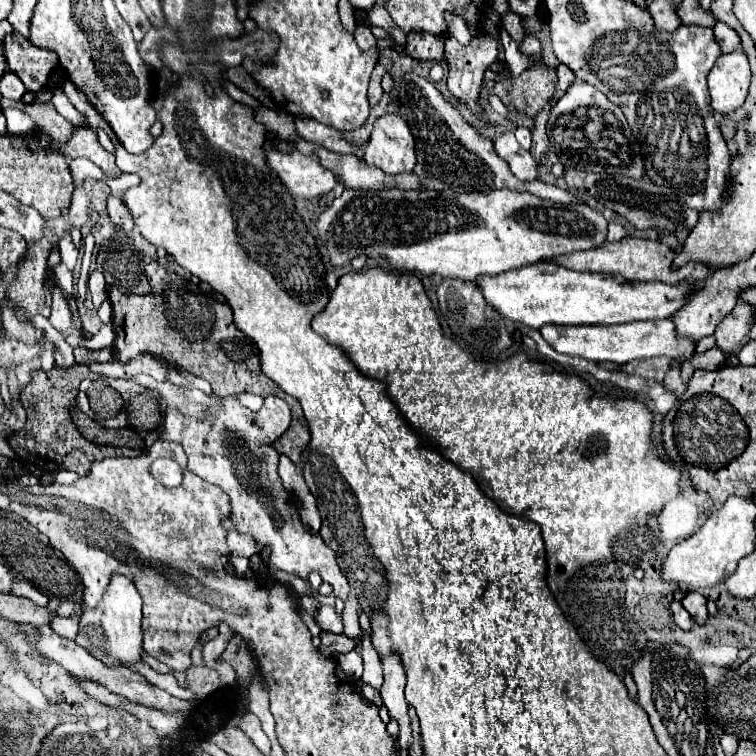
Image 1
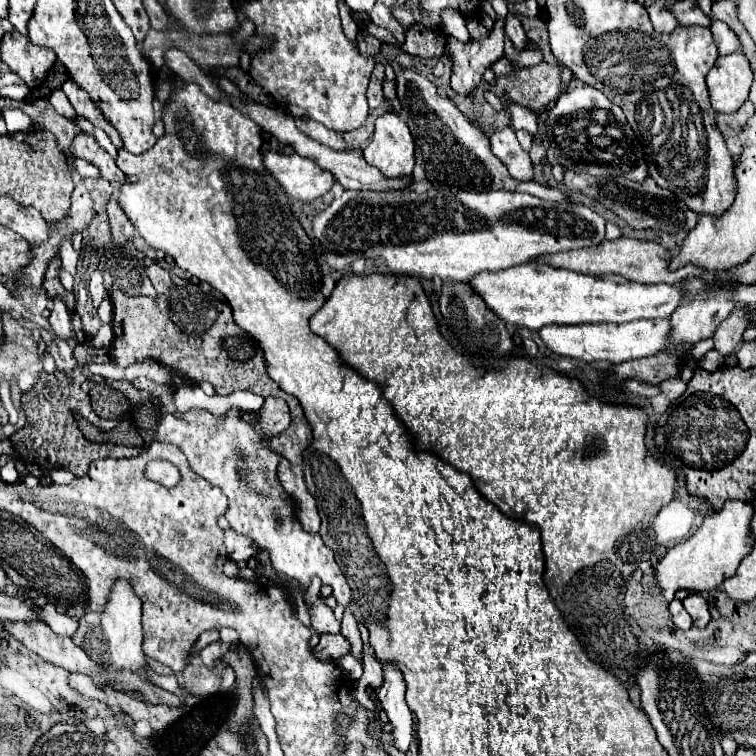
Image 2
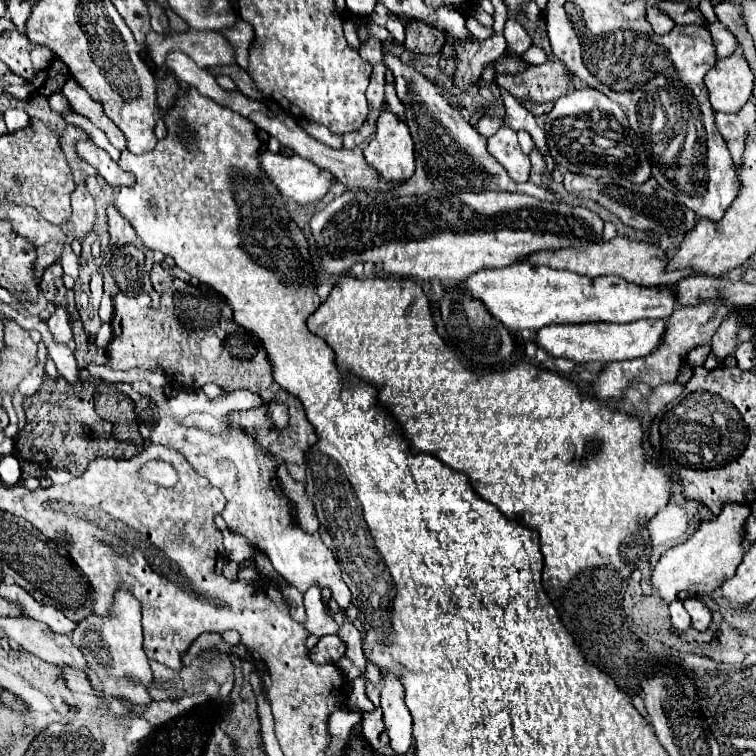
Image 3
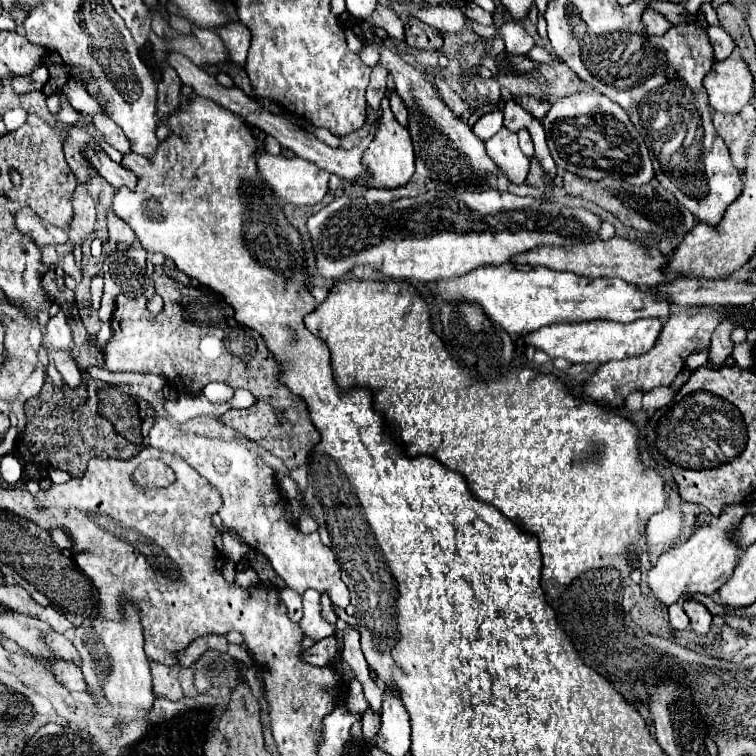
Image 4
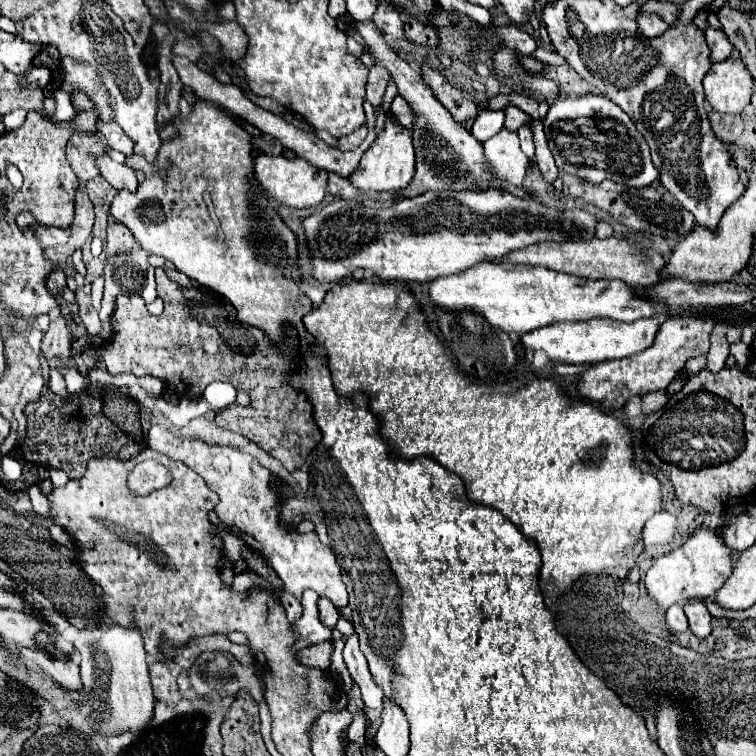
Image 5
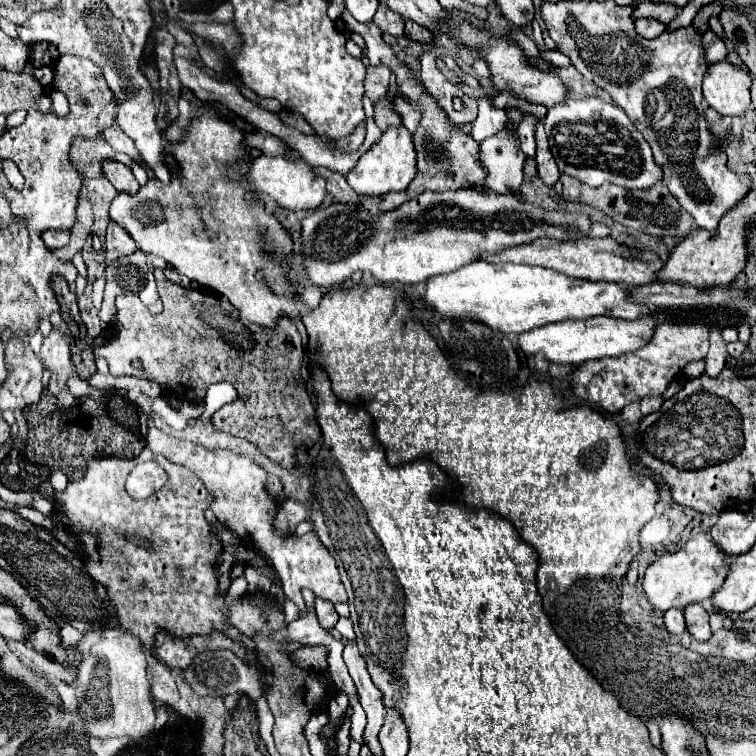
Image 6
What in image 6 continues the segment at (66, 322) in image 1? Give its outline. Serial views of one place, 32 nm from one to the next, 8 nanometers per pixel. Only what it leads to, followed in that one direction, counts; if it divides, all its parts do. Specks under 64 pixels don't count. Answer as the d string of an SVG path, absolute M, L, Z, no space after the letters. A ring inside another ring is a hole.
M52 328L52 332L44 338L40 360L48 366L50 372L58 374L60 386L66 388L68 376L74 372L74 364L70 360L70 340L64 336L58 328Z

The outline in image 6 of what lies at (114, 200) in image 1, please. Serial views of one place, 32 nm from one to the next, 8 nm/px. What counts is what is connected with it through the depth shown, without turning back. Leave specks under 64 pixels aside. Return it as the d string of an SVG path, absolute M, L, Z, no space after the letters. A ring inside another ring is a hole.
M110 222L108 232L106 232L106 246L104 246L106 262L112 262L120 256L128 256L134 250L136 250L136 242L132 240L132 236L124 228L120 228L118 224Z

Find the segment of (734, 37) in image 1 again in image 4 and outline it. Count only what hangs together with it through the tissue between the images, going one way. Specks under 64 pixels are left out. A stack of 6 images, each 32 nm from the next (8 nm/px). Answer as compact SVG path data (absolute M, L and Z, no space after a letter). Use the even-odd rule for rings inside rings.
M708 26L708 36L712 40L716 60L724 60L734 52L736 44L734 44L732 36L728 36L728 32L724 32L722 26Z

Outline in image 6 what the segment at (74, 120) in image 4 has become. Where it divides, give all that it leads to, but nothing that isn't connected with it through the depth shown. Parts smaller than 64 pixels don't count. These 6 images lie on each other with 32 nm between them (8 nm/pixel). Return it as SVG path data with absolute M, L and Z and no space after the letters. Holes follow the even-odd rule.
M51 92L50 100L52 100L52 108L58 116L65 116L69 112L68 101L64 94L60 92Z

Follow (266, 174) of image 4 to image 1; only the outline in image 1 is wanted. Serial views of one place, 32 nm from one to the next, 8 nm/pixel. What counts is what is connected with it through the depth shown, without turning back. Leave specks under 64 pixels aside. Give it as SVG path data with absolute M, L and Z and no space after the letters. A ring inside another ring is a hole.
M278 150L268 152L268 164L286 184L294 198L318 198L334 190L340 178L320 164L320 158L314 154L302 154L294 150L292 154L284 154Z

